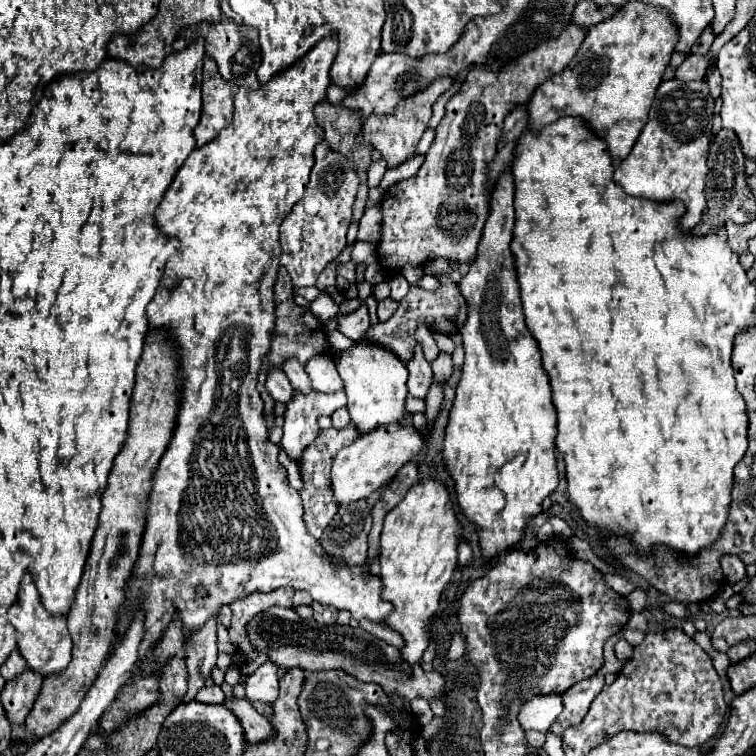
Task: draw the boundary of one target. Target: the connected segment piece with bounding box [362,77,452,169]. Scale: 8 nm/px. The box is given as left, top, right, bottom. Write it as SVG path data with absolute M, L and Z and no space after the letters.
M438 77L432 85L428 85L426 89L402 99L394 113L388 115L370 115L364 119L362 125L362 141L370 141L374 145L374 149L378 149L382 153L382 157L388 161L388 169L398 167L400 163L404 163L406 159L410 159L414 155L414 149L422 137L422 133L428 127L428 121L432 117L432 103L452 85L450 77Z

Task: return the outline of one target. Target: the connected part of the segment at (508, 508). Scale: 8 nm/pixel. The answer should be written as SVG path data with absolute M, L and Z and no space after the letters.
M512 173L498 181L494 189L494 201L490 203L490 215L478 243L476 261L470 271L460 281L460 293L468 303L468 319L462 325L464 339L464 369L462 379L456 389L456 399L450 409L450 419L446 425L444 439L444 467L454 479L456 501L460 511L476 525L480 537L480 551L486 561L492 561L512 547L522 543L526 537L526 525L530 519L542 513L542 501L558 487L556 469L556 409L552 405L552 391L542 371L542 357L536 341L524 323L520 287L514 271L514 257L510 251L512 227L514 227L514 207L512 207Z

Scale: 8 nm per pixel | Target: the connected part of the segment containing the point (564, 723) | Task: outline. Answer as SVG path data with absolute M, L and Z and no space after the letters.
M596 673L594 677L590 677L586 681L574 683L566 693L562 693L564 711L560 713L560 717L556 719L556 723L552 725L550 731L560 735L566 727L578 725L578 721L582 721L582 717L588 713L590 703L596 699L596 695L602 691L602 687L604 687L604 675Z

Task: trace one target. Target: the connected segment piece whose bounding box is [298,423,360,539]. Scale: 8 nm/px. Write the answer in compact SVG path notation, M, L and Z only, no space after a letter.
M348 423L344 429L336 429L336 427L324 429L324 431L318 433L318 439L306 447L306 451L302 453L302 459L298 461L300 475L302 475L300 495L302 495L302 505L304 505L304 523L306 523L308 533L314 539L322 537L322 531L326 529L326 525L334 519L334 515L338 511L338 505L336 505L336 499L334 499L334 493L332 493L332 481L330 481L332 461L334 461L338 449L350 445L358 437L360 437L360 433L358 433L354 423Z

